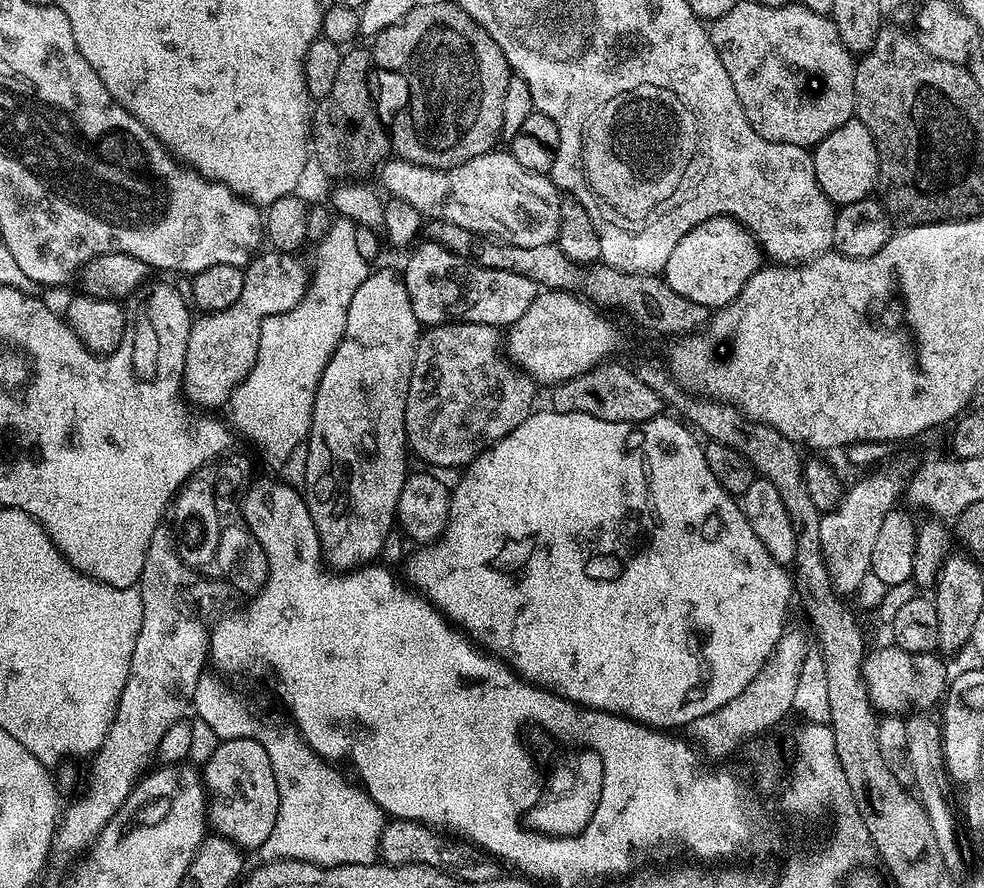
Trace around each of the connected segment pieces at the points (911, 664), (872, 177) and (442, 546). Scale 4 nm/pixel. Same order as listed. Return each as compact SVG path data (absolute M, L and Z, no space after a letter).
M895 646L869 651L864 658L864 681L877 713L898 714L906 707L928 710L931 704L939 705L950 683L950 671L939 658L936 652L907 652Z
M855 118L838 126L838 130L826 134L826 138L822 138L822 142L817 144L812 152L812 161L814 162L814 174L818 178L818 186L824 191L826 198L836 206L869 199L880 179L880 155L874 146L874 138L870 130L866 130L864 123Z
M551 410L533 411L532 415L526 418L506 438L502 438L497 444L493 444L481 456L476 457L471 464L463 469L460 481L457 482L456 488L451 489L450 499L451 508L448 511L448 526L443 536L437 542L427 546L417 547L416 553L409 555L406 560L408 564L408 581L413 587L419 588L432 602L448 617L453 625L459 626L477 645L486 649L491 655L499 656L505 664L511 666L514 671L525 680L536 684L539 688L545 688L547 692L558 694L562 698L572 701L573 704L583 704L586 708L601 708L604 712L613 712L619 716L625 716L631 720L636 720L639 724L649 724L652 728L661 730L680 730L680 727L691 726L695 720L726 706L738 694L742 694L754 678L764 669L764 664L772 657L780 639L786 635L784 623L788 620L788 607L794 604L794 580L790 575L789 569L785 565L777 562L770 550L754 534L754 526L746 522L741 501L735 496L731 496L727 490L720 485L718 478L714 478L714 470L710 470L710 462L706 462L704 453L704 444L698 439L697 433L693 431L687 423L679 424L676 420L671 420L667 414L661 414L646 422L631 424L630 422L606 422L594 418L590 414L562 414Z

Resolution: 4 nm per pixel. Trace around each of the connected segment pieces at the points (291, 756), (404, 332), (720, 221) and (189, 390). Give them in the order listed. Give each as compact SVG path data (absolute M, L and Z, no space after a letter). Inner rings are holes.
M208 670L198 678L198 686L194 686L192 708L194 716L196 712L197 718L212 731L209 733L216 740L234 738L256 740L258 746L266 750L270 766L274 766L274 782L278 782L278 818L274 822L274 830L270 830L270 838L266 838L266 842L262 842L258 850L261 861L309 860L311 864L322 864L325 868L333 868L339 864L370 864L377 859L382 827L380 807L368 797L363 787L357 786L351 779L348 781L342 773L334 769L337 767L331 766L323 757L316 755L301 738L300 732L287 715L260 712L258 705L247 704L242 697L235 696L222 686L216 677L211 676L211 671Z
M380 268L373 271L358 286L358 291L350 301L350 310L346 314L346 330L342 334L342 342L334 350L326 370L322 370L322 378L318 382L318 390L314 398L314 410L312 411L312 425L308 431L306 449L308 453L304 456L304 488L302 495L306 506L310 510L310 518L314 518L316 533L320 538L321 551L327 563L336 570L355 570L361 566L368 566L373 563L375 556L379 557L384 550L384 543L389 532L393 531L397 523L396 507L398 498L402 494L402 486L408 481L410 467L410 449L406 438L406 394L410 390L410 374L414 366L414 354L416 343L420 337L422 326L418 318L414 318L414 310L410 306L410 294L406 290L403 279L396 276L388 268Z
M715 216L694 226L694 230L674 246L670 258L666 258L662 279L678 290L682 298L690 298L690 302L698 302L709 310L719 310L739 294L761 266L762 253L755 238L732 217Z
M261 251L244 268L242 294L238 302L226 306L226 310L193 319L190 338L186 342L184 367L184 393L193 405L206 410L223 409L233 390L240 385L241 378L250 374L258 356L262 322L274 314L289 312L310 290L310 272L304 269L300 258L291 252Z

